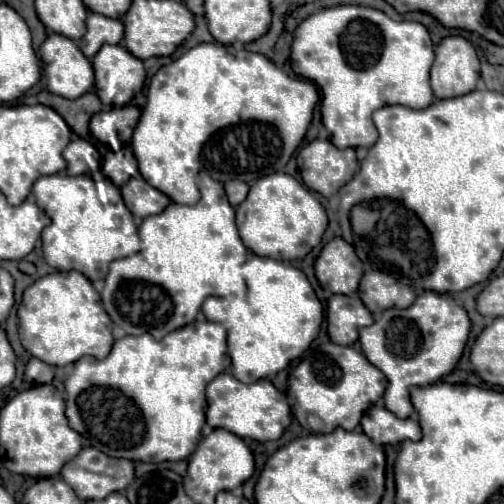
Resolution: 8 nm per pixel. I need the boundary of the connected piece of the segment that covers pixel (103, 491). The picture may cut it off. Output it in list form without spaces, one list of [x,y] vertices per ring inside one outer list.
[[[85,447],[81,453],[67,461],[61,477],[75,489],[79,499],[105,499],[113,491],[123,491],[135,477],[129,459],[111,459],[95,447]]]

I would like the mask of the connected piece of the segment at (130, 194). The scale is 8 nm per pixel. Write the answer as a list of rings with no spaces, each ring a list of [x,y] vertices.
[[[141,177],[127,181],[121,187],[121,193],[123,193],[127,209],[135,217],[139,217],[139,219],[149,217],[149,215],[157,215],[157,213],[161,213],[171,203],[167,195],[163,195],[161,191],[157,191],[155,187],[151,187]]]

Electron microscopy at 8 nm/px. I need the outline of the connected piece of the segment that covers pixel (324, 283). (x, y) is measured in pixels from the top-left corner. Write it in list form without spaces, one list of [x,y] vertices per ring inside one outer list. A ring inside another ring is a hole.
[[[335,237],[321,249],[321,255],[315,261],[315,275],[321,287],[327,287],[331,293],[353,295],[363,275],[363,267],[355,249],[345,239]]]

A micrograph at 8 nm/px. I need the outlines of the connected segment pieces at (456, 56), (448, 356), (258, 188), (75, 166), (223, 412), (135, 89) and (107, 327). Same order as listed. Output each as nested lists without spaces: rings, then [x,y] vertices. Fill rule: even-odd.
[[[445,37],[435,47],[431,87],[437,99],[471,93],[479,79],[479,57],[475,47],[463,37]]]
[[[433,291],[417,297],[417,301],[409,309],[383,311],[381,319],[377,319],[369,327],[363,327],[359,331],[361,351],[375,367],[385,373],[389,381],[383,395],[385,407],[401,419],[411,417],[415,409],[411,405],[409,389],[433,385],[443,375],[451,373],[465,349],[469,329],[471,321],[467,317],[467,311],[449,295]]]
[[[271,173],[258,179],[249,189],[247,199],[237,207],[239,237],[255,255],[279,261],[303,259],[315,245],[321,243],[327,229],[327,213],[315,195],[287,173]]]
[[[73,139],[63,151],[67,161],[67,175],[89,175],[99,169],[99,153],[85,139]]]
[[[221,373],[207,385],[207,406],[207,423],[213,429],[225,429],[243,439],[275,441],[291,423],[287,397],[279,393],[267,379],[245,385],[231,373]]]
[[[103,45],[93,57],[95,91],[105,105],[127,105],[143,89],[143,61],[123,45]]]
[[[55,271],[37,279],[25,289],[17,315],[23,347],[49,365],[69,365],[83,355],[105,359],[111,351],[111,319],[103,309],[99,293],[79,271]]]

